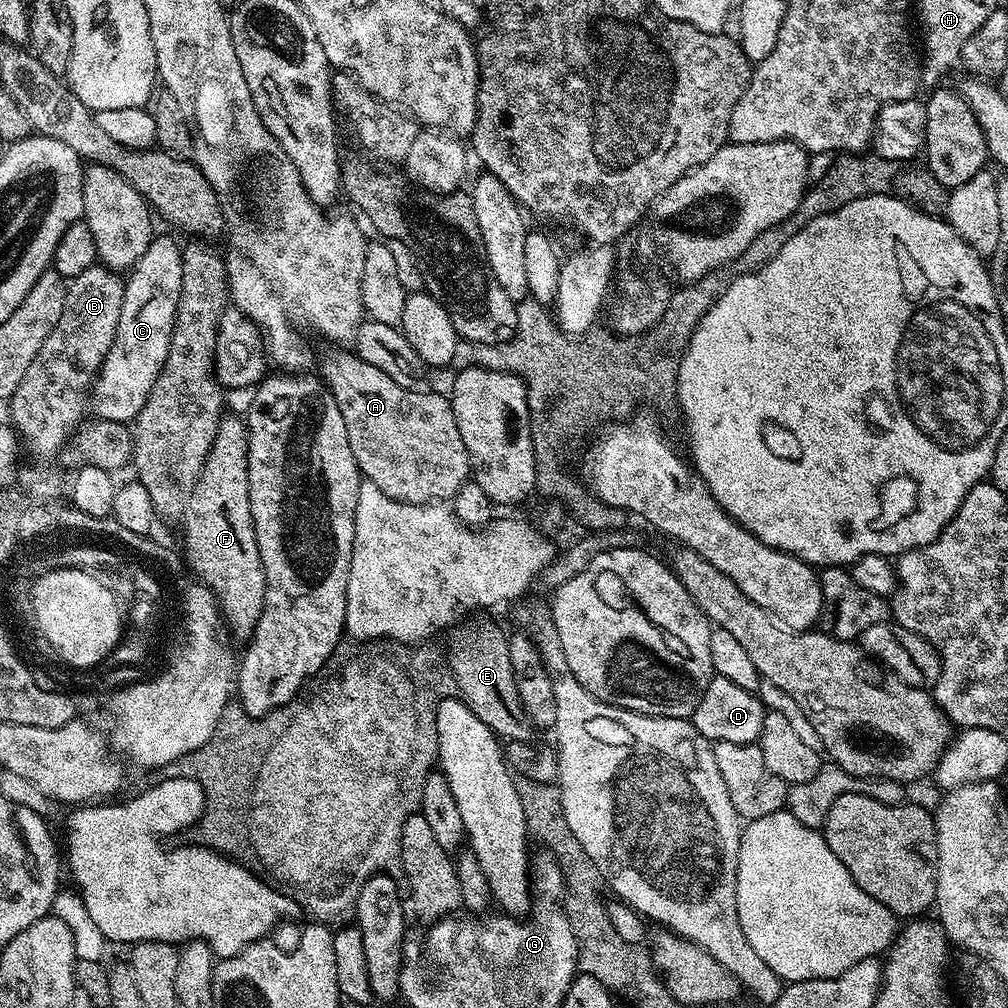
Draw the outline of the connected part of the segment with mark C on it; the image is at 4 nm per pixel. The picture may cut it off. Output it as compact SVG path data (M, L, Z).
M157 235L150 246L146 246L146 254L142 254L131 269L129 276L132 277L127 277L116 341L110 346L90 393L99 419L128 424L146 404L170 350L182 287L181 249L181 245L176 245L170 237Z

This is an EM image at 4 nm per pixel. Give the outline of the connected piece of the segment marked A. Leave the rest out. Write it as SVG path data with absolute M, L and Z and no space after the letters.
M333 348L332 354L322 360L322 378L338 402L338 410L342 410L346 438L350 438L350 450L354 450L361 477L407 504L451 501L470 480L466 442L458 431L451 399L433 390L406 390L355 351Z

